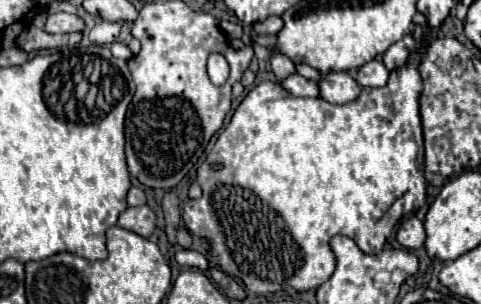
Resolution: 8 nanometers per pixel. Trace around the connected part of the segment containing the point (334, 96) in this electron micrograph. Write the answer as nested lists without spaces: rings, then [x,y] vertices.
[[[345,71],[321,75],[319,87],[321,87],[321,97],[329,103],[335,103],[335,105],[351,103],[361,93],[361,87],[357,85],[357,81],[353,77],[349,77]]]

